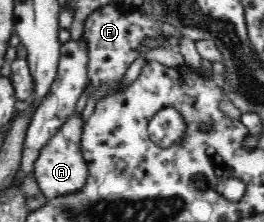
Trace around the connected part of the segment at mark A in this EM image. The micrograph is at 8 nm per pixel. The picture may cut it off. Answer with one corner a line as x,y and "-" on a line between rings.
71,116
64,125
48,139
48,143
40,149
36,161
34,161
33,173
39,190
47,199
76,193
84,187
88,177
88,164
80,151
80,135
82,133
82,117

